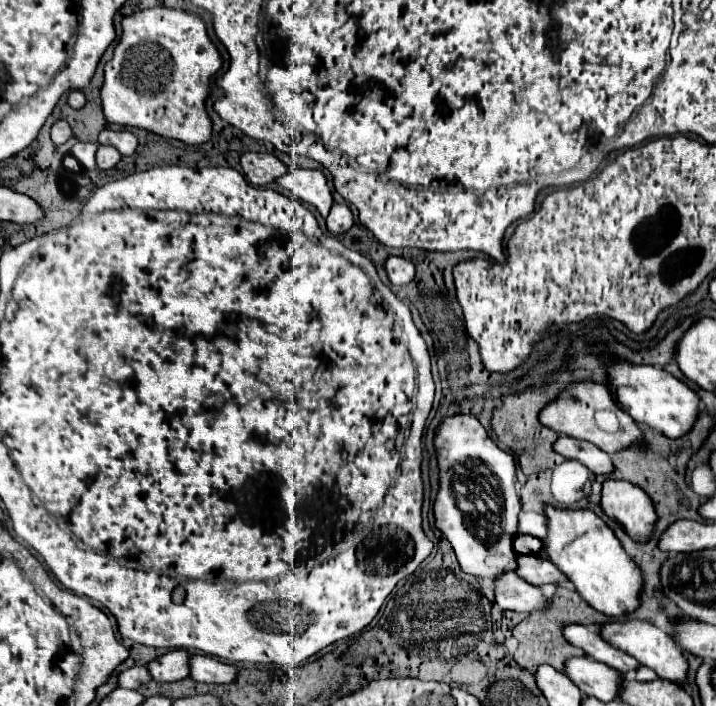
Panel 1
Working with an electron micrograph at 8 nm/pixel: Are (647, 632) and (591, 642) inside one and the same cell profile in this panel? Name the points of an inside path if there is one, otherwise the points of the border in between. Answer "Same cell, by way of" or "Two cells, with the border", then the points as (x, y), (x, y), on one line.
Two cells, with the border (595, 627), (605, 641), (608, 641), (613, 647), (635, 657), (640, 665)

